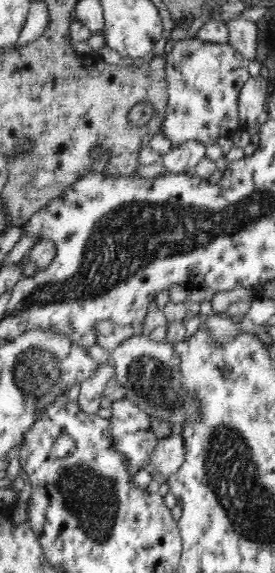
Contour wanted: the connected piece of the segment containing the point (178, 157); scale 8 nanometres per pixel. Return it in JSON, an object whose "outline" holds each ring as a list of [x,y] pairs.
{"outline":[[[187,141],[162,155],[162,167],[171,174],[193,172],[194,167],[205,157],[206,146],[198,141]]]}

